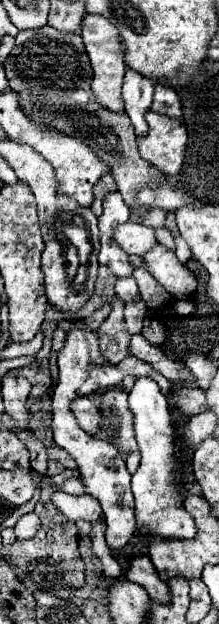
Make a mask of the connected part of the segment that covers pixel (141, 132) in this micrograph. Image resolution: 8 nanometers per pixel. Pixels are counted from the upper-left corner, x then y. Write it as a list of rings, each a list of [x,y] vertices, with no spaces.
[[[128,68],[126,76],[124,76],[122,98],[124,98],[124,104],[126,104],[126,114],[130,116],[130,120],[134,124],[136,136],[146,136],[148,124],[144,120],[144,114],[150,110],[152,94],[154,94],[152,80],[148,80],[142,74]]]

